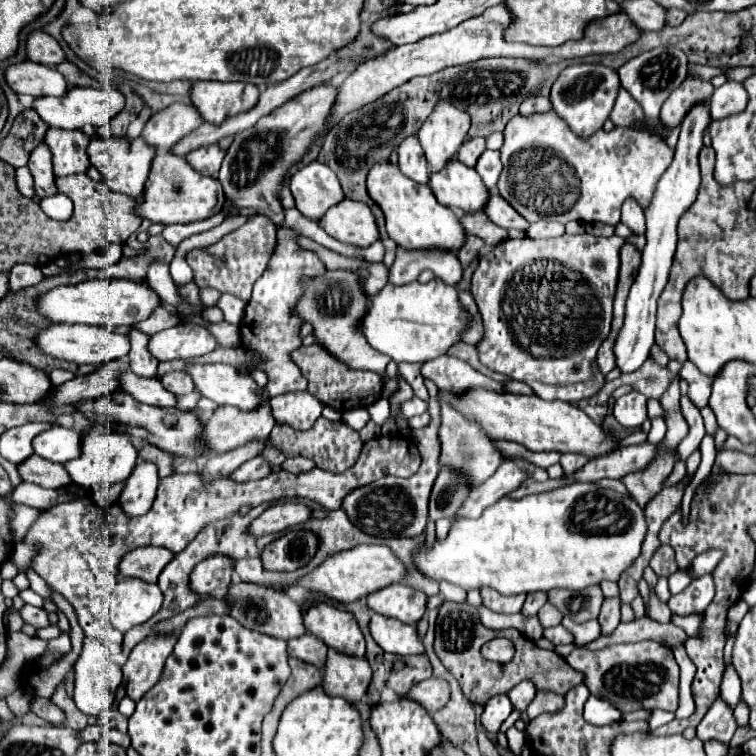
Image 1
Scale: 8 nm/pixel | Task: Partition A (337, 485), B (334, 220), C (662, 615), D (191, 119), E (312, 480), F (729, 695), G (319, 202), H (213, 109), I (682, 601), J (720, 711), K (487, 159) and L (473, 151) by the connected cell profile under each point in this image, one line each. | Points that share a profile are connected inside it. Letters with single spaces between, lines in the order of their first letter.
A E
B
C
D
F
G
H
I
J
K
L

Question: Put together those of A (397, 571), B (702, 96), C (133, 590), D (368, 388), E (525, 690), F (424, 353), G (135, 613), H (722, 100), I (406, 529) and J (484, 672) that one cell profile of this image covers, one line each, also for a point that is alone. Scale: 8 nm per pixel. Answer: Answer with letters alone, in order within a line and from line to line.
A
B
C G
D
E
F
H
I
J

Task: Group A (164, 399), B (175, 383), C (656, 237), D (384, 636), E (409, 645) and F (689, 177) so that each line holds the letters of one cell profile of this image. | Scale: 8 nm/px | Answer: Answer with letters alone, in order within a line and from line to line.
A
B
C F
D E

